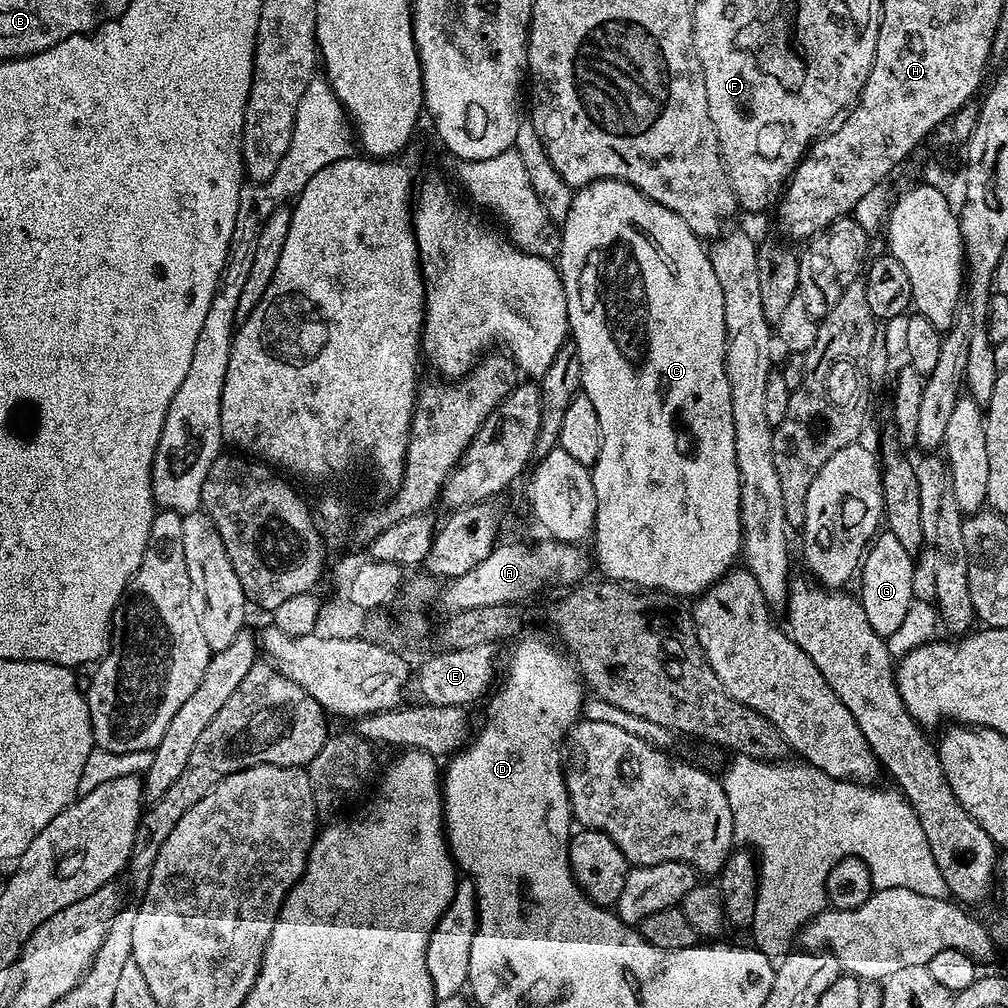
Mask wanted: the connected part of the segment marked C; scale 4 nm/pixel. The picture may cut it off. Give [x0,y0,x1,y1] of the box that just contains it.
[558,180,742,598]

